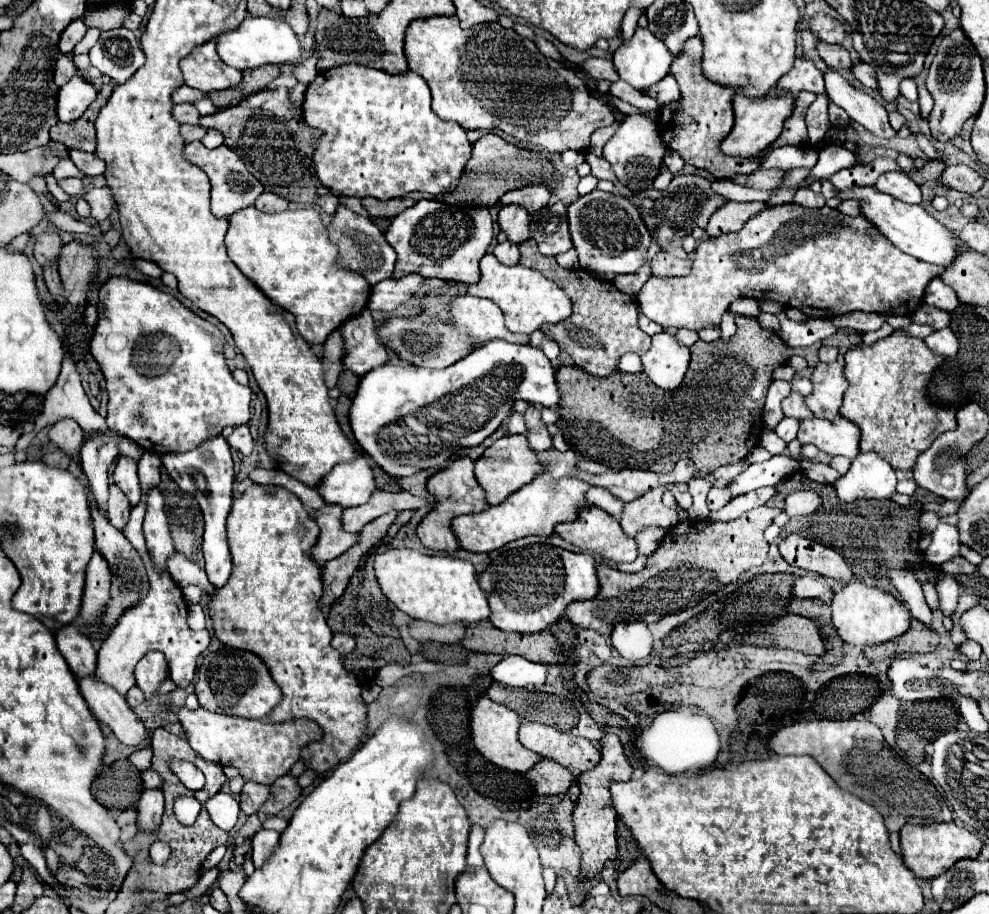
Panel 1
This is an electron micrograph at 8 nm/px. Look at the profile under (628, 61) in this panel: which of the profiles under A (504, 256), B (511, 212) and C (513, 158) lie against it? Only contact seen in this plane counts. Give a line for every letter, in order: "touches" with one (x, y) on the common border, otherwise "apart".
A: apart
B: apart
C: apart

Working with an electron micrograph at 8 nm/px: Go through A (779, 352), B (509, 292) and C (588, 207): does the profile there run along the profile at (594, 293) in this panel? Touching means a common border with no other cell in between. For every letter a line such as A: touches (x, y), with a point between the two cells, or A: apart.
A: touches (592, 374)
B: touches (557, 286)
C: touches (592, 274)

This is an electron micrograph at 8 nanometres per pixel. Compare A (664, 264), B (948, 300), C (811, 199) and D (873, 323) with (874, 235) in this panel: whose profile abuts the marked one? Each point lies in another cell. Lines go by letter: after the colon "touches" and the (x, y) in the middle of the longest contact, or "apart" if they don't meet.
A: touches (676, 275)
B: touches (926, 286)
C: touches (808, 206)
D: touches (858, 311)

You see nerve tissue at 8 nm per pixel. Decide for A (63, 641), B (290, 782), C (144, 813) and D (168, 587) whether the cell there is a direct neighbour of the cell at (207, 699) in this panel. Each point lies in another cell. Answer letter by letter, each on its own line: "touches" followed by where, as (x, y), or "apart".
A: apart
B: apart
C: apart
D: touches (199, 662)

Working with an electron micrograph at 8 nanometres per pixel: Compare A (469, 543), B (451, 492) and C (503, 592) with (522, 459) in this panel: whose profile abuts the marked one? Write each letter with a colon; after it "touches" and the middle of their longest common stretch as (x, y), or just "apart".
A: touches (517, 490)
B: touches (480, 484)
C: apart

